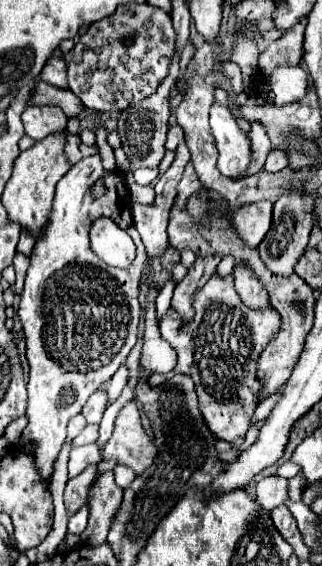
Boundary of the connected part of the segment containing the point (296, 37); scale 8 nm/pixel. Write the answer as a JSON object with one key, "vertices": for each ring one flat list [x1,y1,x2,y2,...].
{"vertices":[[305,19,291,27,281,39,273,41,263,55,259,57,259,68,266,75,280,65,299,65,303,57,303,29,305,29]]}

